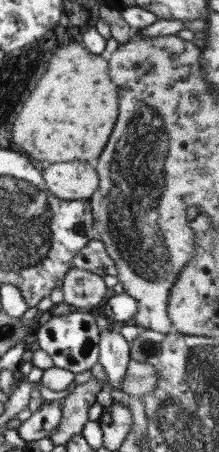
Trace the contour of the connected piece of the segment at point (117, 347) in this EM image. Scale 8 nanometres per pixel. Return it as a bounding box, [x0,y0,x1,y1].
[98,322,129,390]

